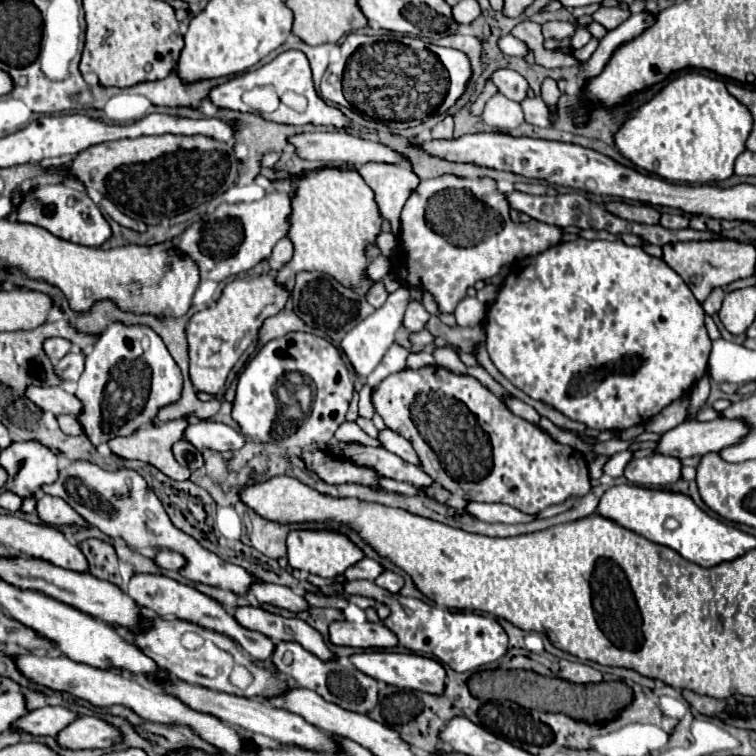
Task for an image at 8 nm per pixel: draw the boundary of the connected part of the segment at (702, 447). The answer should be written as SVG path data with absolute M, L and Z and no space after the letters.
M720 417L708 423L690 419L662 433L654 451L660 455L672 455L678 459L706 455L712 451L718 453L720 449L738 443L744 435L748 435L750 429L752 427L742 423L740 419Z

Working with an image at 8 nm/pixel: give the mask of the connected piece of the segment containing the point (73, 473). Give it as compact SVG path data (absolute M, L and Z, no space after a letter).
M74 461L60 471L56 483L52 483L50 487L42 487L42 491L54 497L62 497L90 525L98 527L110 539L124 539L126 545L132 549L154 547L154 549L170 549L180 553L186 559L186 565L178 569L178 573L190 581L220 587L234 593L246 593L246 587L258 581L242 567L222 561L218 555L204 549L194 537L176 529L170 517L166 515L162 503L158 501L158 497L146 487L142 475L138 475L132 469L120 469L110 473L88 461Z

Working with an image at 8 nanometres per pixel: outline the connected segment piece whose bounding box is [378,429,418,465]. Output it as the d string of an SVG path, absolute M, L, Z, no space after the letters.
M382 429L382 431L378 431L378 441L382 443L382 447L384 447L386 451L402 457L402 459L408 461L408 463L418 465L418 455L414 455L414 449L410 447L410 441L408 441L408 439L400 437L398 433L394 433L394 431L390 431L390 429Z

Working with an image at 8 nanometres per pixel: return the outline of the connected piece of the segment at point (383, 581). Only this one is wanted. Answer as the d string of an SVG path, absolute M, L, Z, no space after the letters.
M384 571L384 573L380 573L378 579L376 579L374 583L376 583L378 587L388 589L390 593L398 593L398 591L402 589L402 585L404 585L402 577L400 577L398 573L392 573L392 571Z

